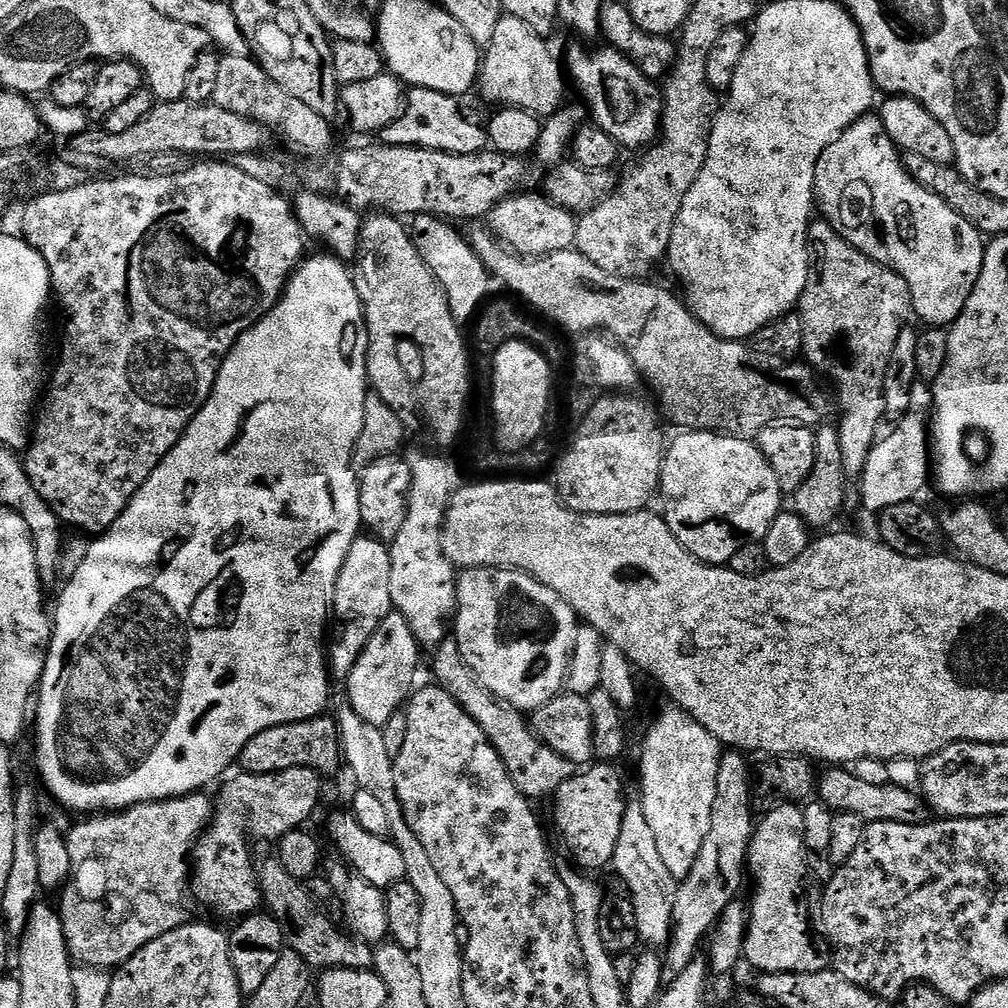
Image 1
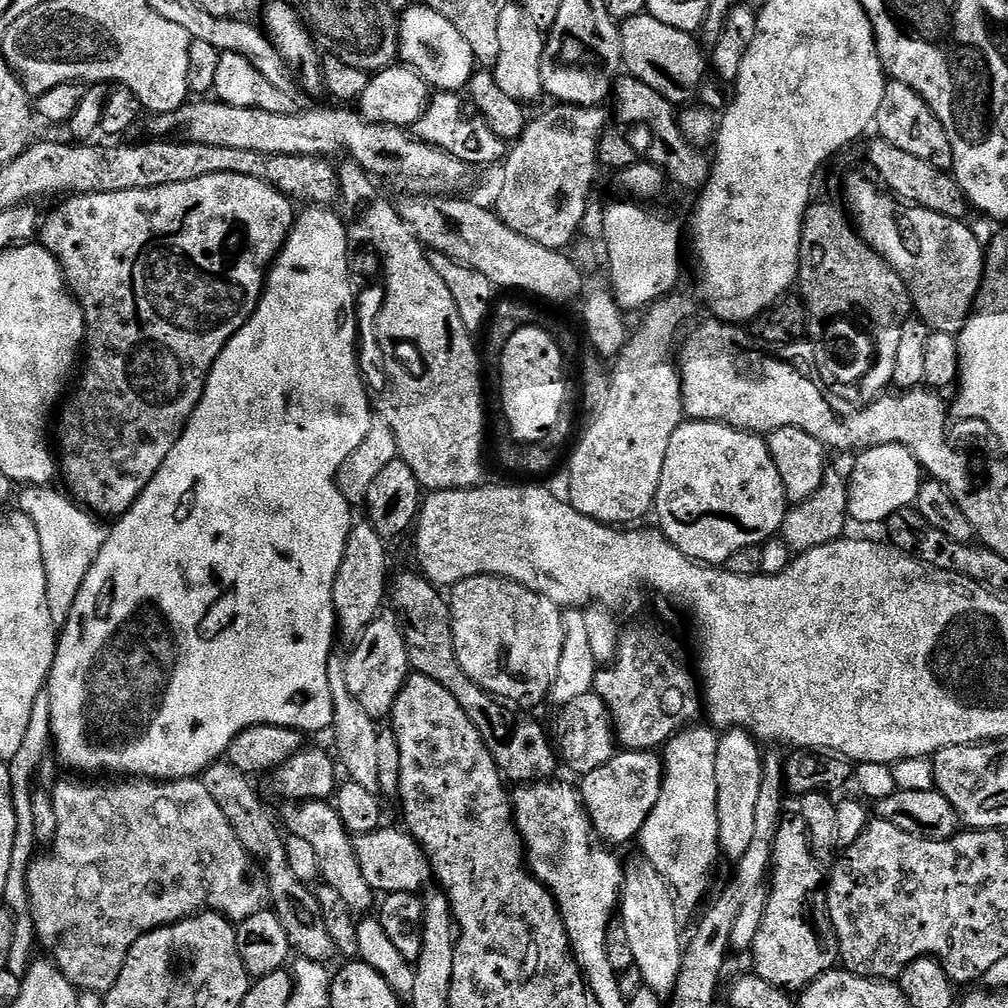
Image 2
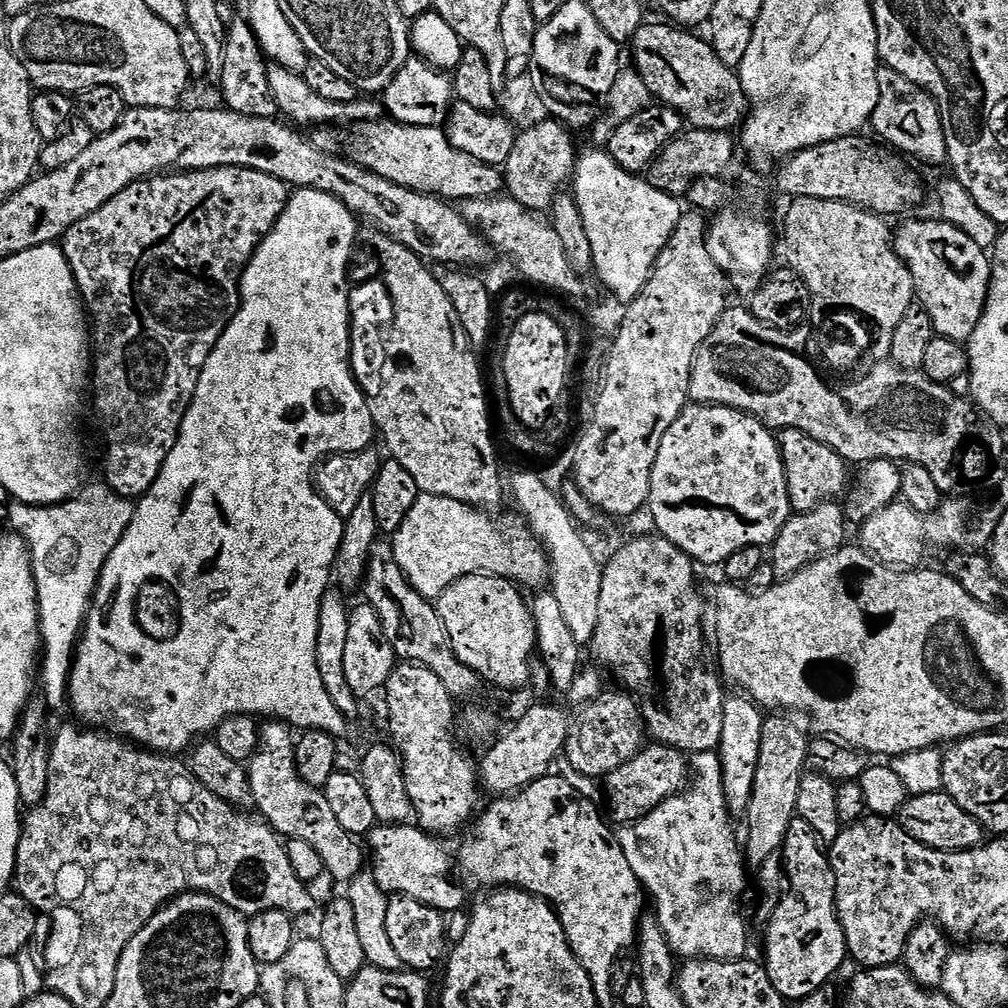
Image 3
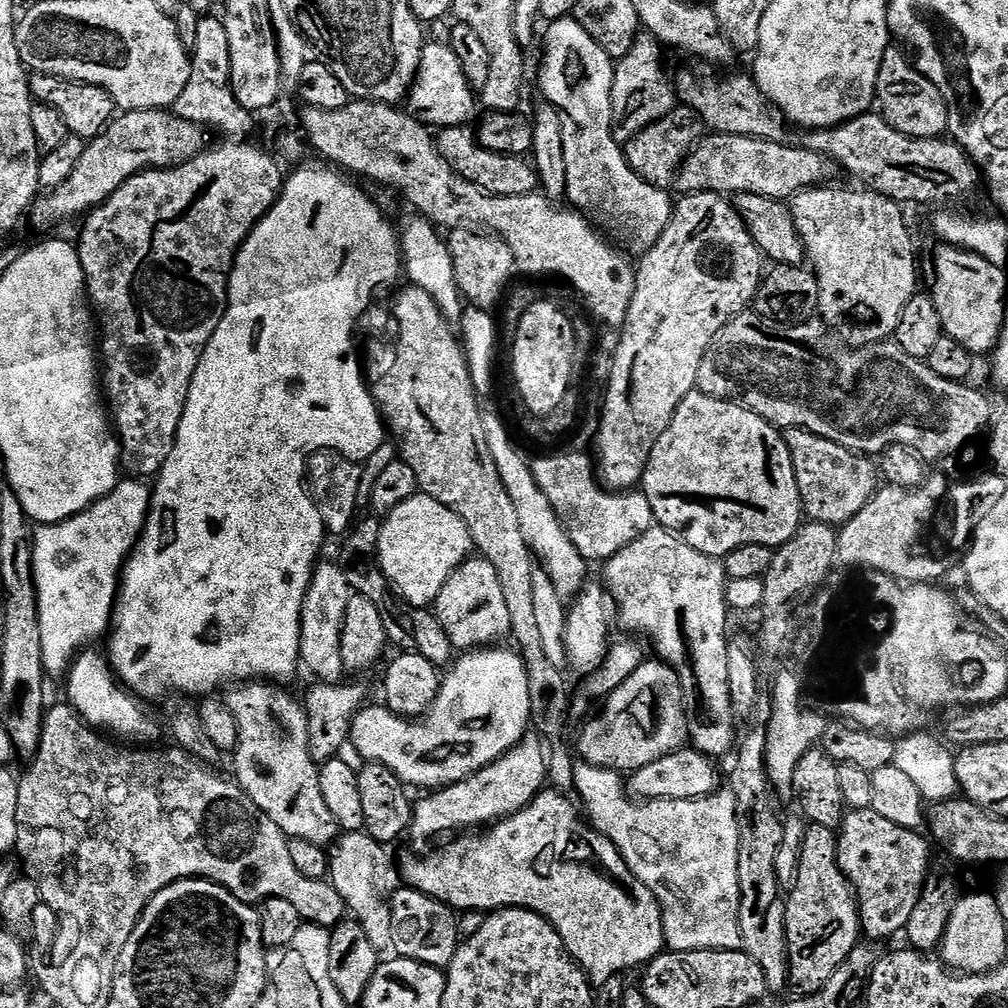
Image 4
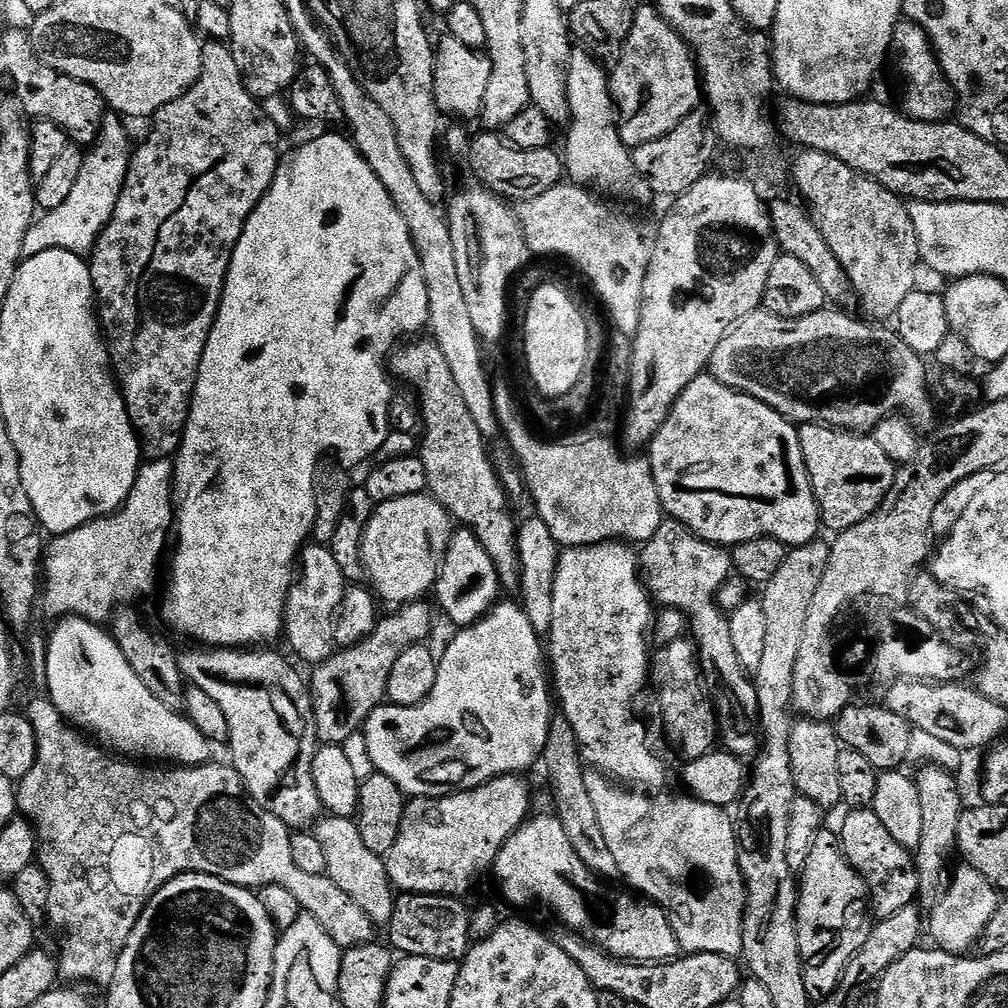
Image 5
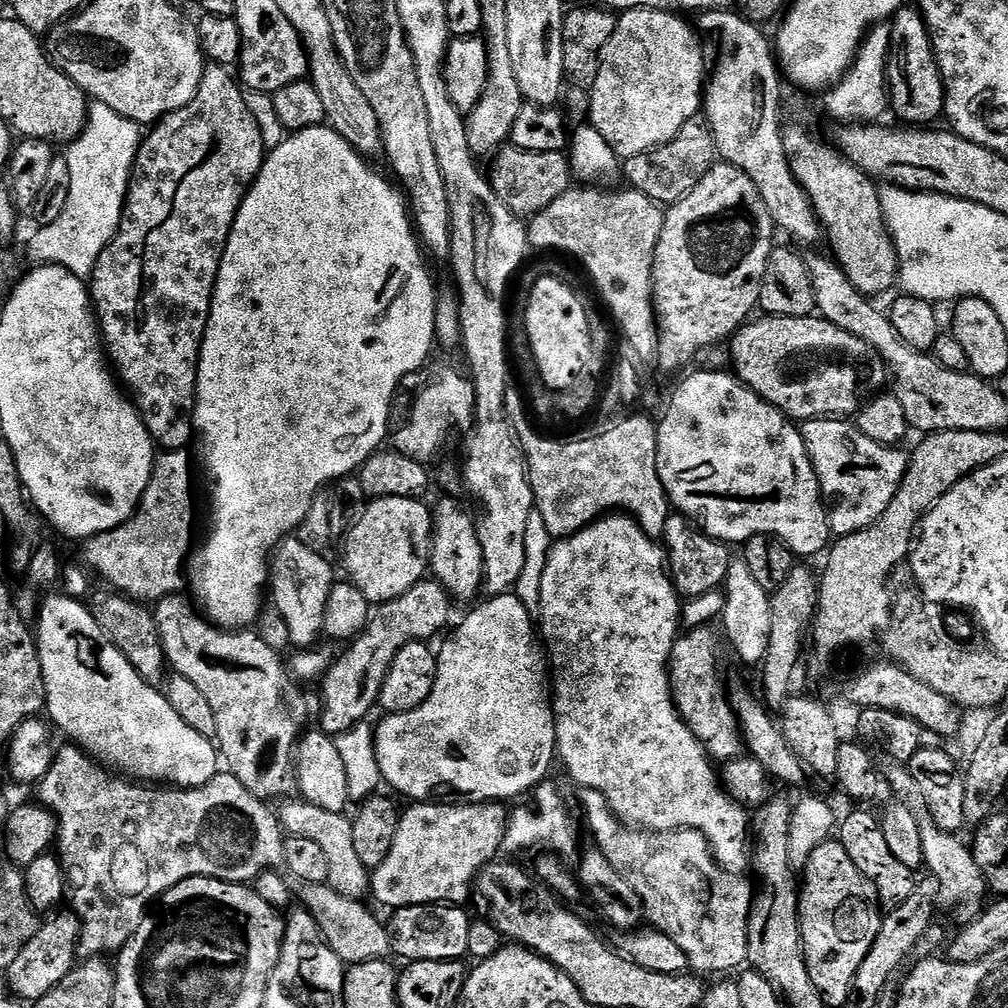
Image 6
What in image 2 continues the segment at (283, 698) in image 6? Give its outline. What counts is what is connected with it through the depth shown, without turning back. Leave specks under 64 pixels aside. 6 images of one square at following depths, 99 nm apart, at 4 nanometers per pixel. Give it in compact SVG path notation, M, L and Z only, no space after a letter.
M302 800L288 802L283 806L283 827L291 835L303 838L313 848L318 857L320 880L334 886L352 913L371 913L378 900L377 893L373 892L370 882L366 882L366 877L362 875L362 866L358 866L358 854L352 845L354 837L346 830L346 826L342 826L342 818L338 818L335 807L326 800Z

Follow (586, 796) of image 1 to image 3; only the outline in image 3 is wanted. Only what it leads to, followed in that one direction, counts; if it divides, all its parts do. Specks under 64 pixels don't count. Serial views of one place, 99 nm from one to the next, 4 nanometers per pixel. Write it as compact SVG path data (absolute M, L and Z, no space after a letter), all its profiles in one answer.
M652 742L641 748L639 754L630 758L630 762L622 762L622 766L603 781L608 791L608 808L613 816L611 819L616 819L620 826L635 824L664 800L679 796L690 784L690 764L684 760L687 760L685 753L677 748Z

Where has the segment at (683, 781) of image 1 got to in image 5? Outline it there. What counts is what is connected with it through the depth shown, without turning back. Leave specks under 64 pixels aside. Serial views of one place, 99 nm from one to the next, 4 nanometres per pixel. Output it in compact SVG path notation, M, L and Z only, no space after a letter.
M596 774L593 777L588 780L590 798L594 798L598 826L602 826L602 834L606 834L606 846L618 861L620 876L628 879L637 888L637 893L645 892L640 894L668 913L668 921L672 923L674 934L685 953L739 957L742 953L744 877L740 875L740 866L736 862L738 845L733 817L731 820L725 809L703 804L695 798L660 800L655 804L644 797L647 795L633 794L603 775Z

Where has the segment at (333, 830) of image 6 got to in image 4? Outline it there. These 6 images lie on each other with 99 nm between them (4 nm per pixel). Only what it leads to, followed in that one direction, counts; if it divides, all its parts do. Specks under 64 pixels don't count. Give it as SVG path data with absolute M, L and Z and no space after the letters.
M363 830L343 833L330 852L330 882L344 900L345 909L350 913L351 919L362 926L370 946L377 950L388 950L392 947L390 906L393 894L402 884L394 860L388 857L388 852L385 845L370 838Z

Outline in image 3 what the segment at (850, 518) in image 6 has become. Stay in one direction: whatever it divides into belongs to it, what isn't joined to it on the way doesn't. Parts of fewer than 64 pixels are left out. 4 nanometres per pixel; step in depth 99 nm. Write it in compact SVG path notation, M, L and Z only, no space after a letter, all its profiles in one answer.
M793 428L779 429L778 443L793 513L809 512L814 510L814 506L835 501L845 495L850 484L850 468L837 452L830 450L830 446L810 438L810 434L802 434L802 430Z

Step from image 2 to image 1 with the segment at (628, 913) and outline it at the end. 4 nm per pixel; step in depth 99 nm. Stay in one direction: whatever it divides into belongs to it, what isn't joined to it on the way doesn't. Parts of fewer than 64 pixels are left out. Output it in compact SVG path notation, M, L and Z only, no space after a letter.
M639 798L628 800L622 818L622 830L618 833L618 846L614 846L611 871L620 875L628 896L632 899L630 911L636 923L636 935L648 946L664 946L668 942L668 931L672 926L672 910L676 897L677 880L666 870L658 854L658 844L646 823L646 810L642 810Z

